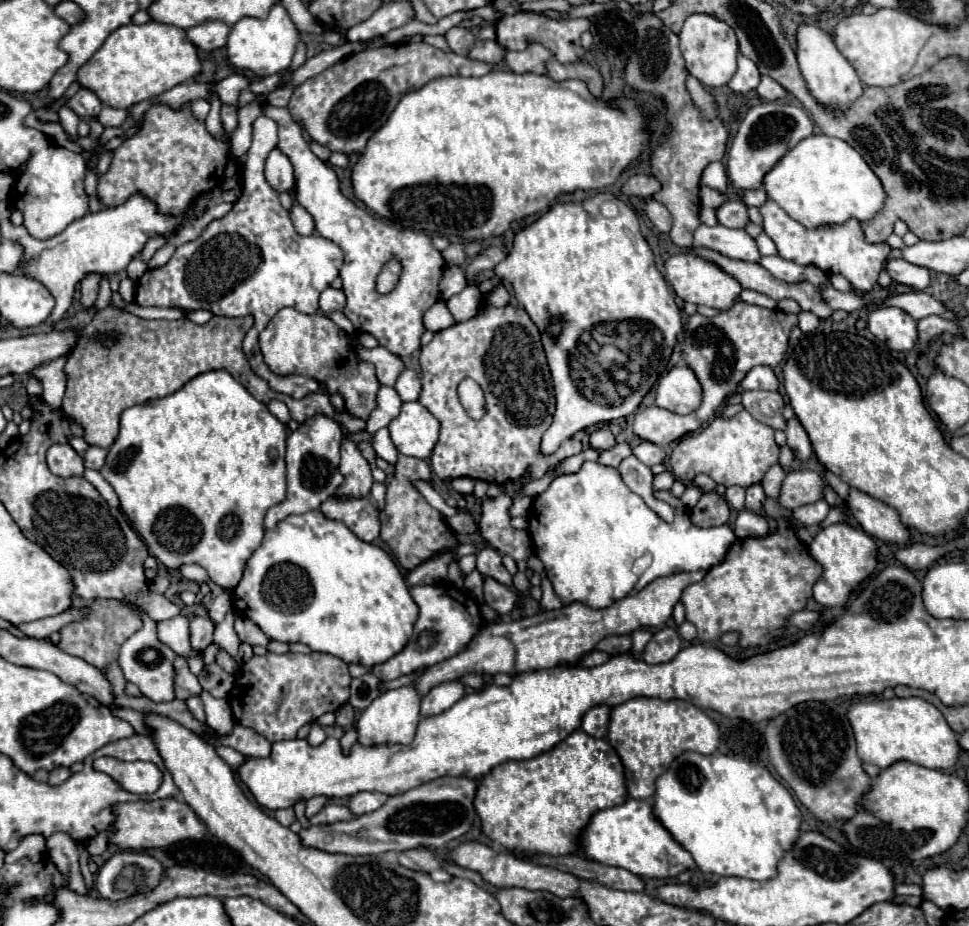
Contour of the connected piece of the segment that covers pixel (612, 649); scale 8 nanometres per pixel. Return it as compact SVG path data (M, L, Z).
M612 635L606 637L598 643L598 651L604 651L608 655L618 655L618 653L626 653L632 647L632 635Z

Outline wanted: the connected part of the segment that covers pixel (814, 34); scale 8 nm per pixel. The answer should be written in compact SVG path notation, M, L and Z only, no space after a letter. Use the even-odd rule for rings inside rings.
M800 23L796 31L796 55L798 55L800 71L808 83L808 89L818 99L818 103L826 107L850 107L850 103L854 103L854 99L862 95L864 87L860 77L856 75L856 69L838 51L838 47L834 45L834 37L824 29L816 25Z

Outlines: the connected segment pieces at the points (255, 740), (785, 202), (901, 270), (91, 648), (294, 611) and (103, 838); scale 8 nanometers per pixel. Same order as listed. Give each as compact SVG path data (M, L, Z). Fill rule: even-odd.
M234 725L234 731L226 737L216 737L216 739L208 739L208 743L212 745L228 745L234 747L236 751L240 751L246 757L268 757L272 751L272 743L268 739L264 739L262 735L258 735L256 731L242 727L242 725Z
M810 135L790 149L774 169L766 173L764 189L772 201L808 229L844 225L850 219L866 223L886 201L880 179L860 153L846 141L828 135Z
M892 259L886 267L886 271L890 273L890 277L896 281L896 283L902 283L914 291L924 291L930 283L930 273L926 267L918 267L918 265L912 265L904 259Z
M94 599L88 605L88 613L74 623L68 623L60 629L60 643L58 647L74 657L88 661L90 665L106 665L118 659L120 645L142 627L142 619L134 607L128 605L128 599Z
M318 509L314 511L308 511L306 515L288 515L282 523L278 523L278 527L274 531L266 531L260 547L252 553L252 557L246 561L246 567L244 567L244 575L240 579L240 583L234 587L232 591L232 599L234 599L234 607L236 611L250 619L252 623L256 623L270 639L274 641L282 641L282 643L304 643L308 645L312 651L320 651L320 653L328 653L328 655L334 655L346 663L360 663L368 669L372 669L374 665L380 665L384 663L386 659L394 657L396 653L400 653L410 635L412 635L412 629L414 629L414 623L418 619L418 605L414 603L414 599L410 597L410 591L408 591L408 585L400 573L400 569L394 565L394 561L390 559L390 555L372 545L372 543L362 543L344 523L334 523L332 519L326 519Z
M102 831L102 833L98 833L94 839L88 841L88 853L90 853L92 857L94 857L94 855L102 855L102 853L106 851L108 843L110 843L110 831Z

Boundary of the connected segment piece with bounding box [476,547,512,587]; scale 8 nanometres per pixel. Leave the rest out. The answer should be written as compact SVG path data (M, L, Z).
M484 547L478 553L476 569L482 573L482 577L492 577L492 579L496 579L496 581L500 581L502 585L508 585L508 587L512 585L512 575L504 569L500 553L494 551L492 547Z

